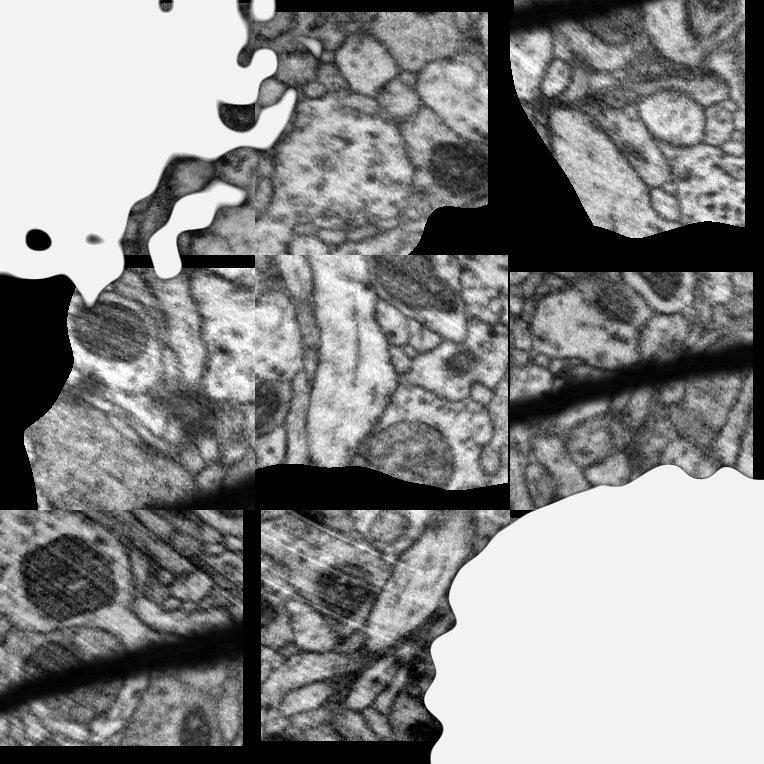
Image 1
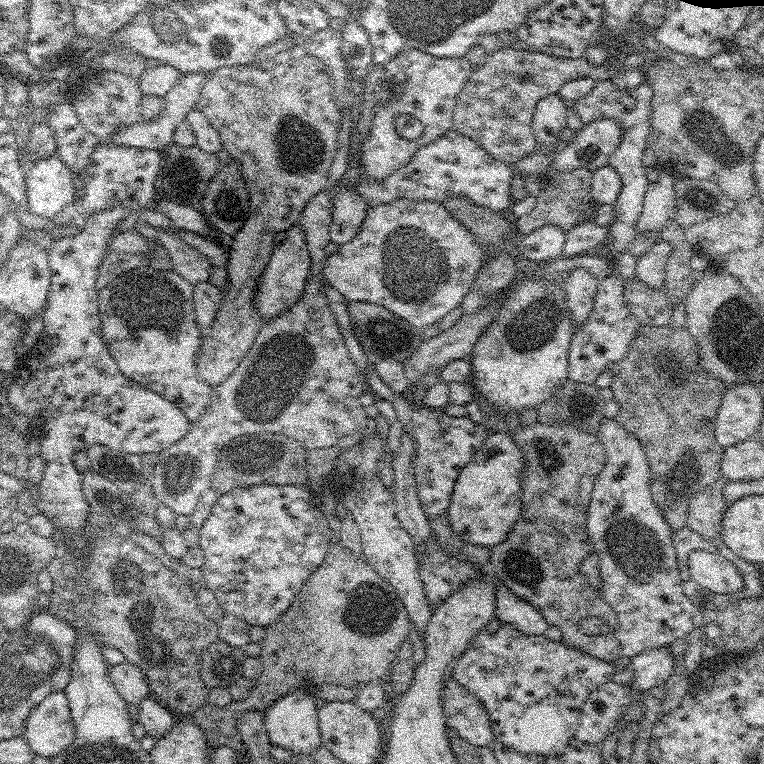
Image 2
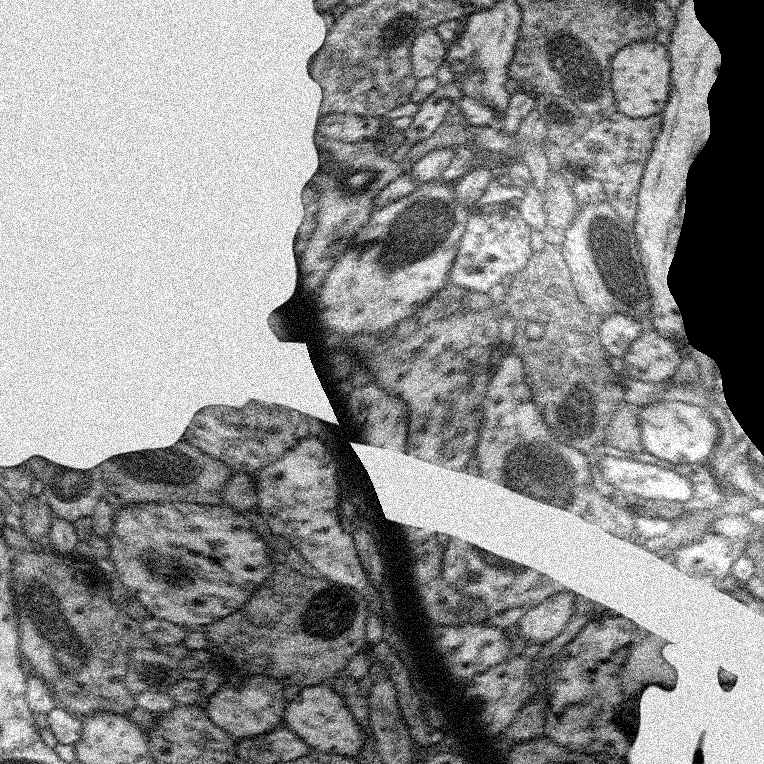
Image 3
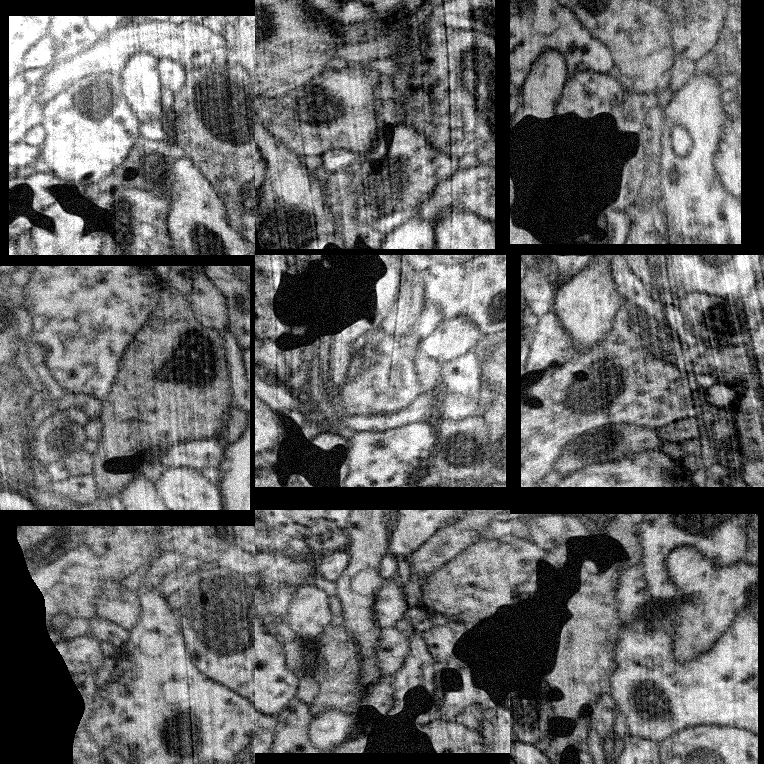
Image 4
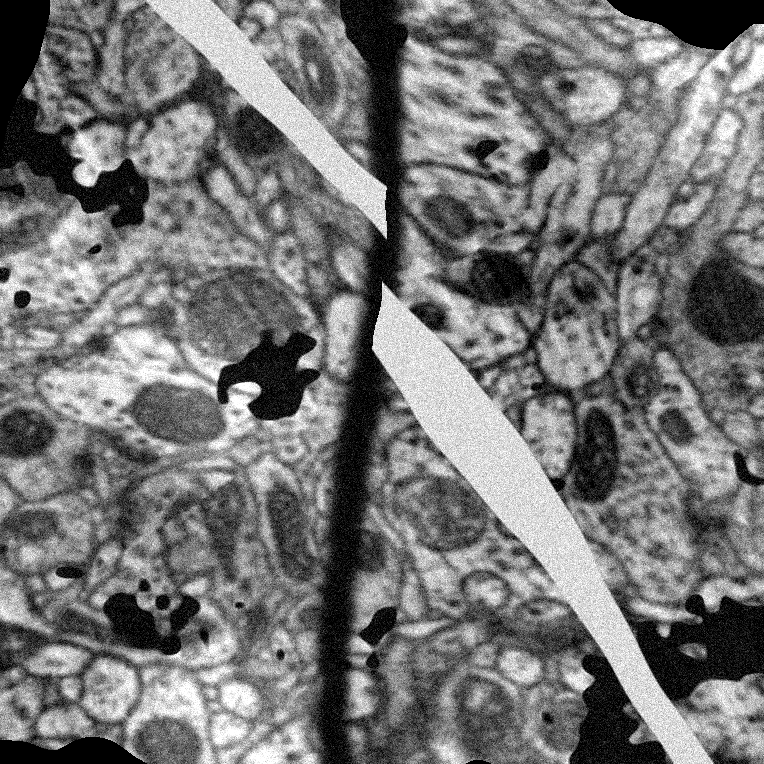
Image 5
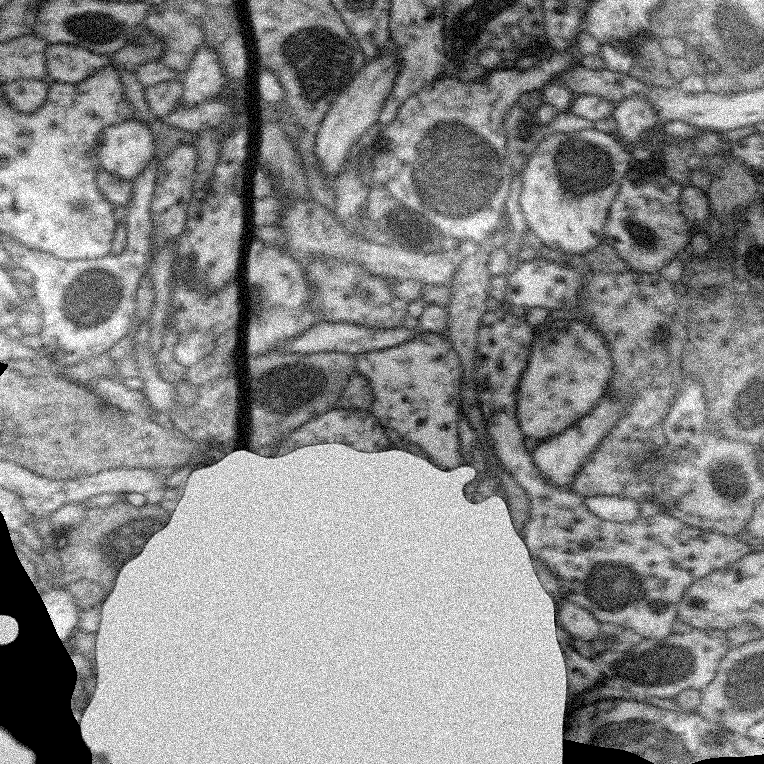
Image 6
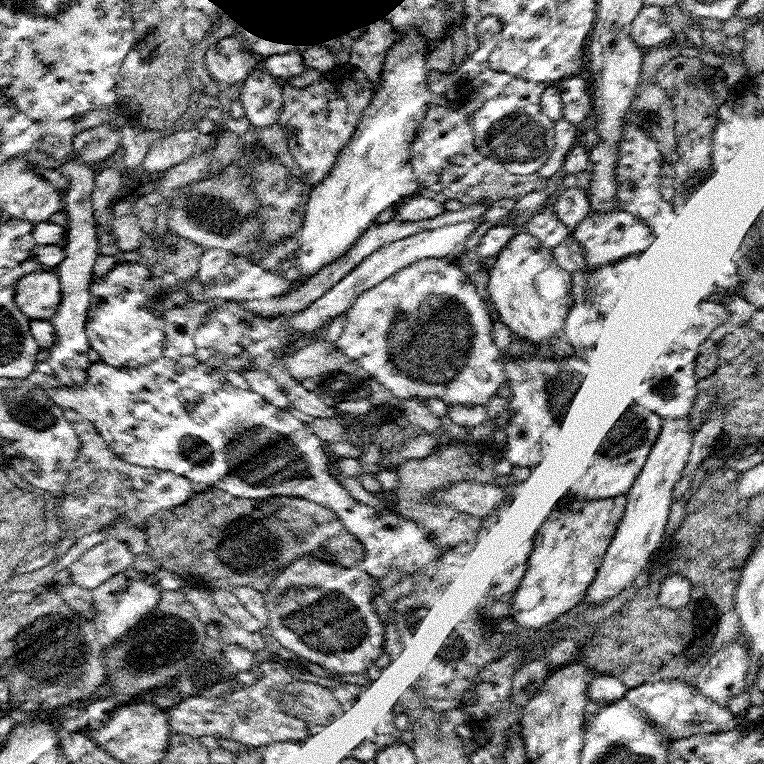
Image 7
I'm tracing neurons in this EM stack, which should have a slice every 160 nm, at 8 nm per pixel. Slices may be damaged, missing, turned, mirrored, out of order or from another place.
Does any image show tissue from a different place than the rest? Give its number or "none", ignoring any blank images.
none

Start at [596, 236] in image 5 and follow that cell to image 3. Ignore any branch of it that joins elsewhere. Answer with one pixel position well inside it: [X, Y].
[430, 168]

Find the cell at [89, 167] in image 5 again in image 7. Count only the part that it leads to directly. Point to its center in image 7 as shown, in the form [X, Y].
[38, 295]

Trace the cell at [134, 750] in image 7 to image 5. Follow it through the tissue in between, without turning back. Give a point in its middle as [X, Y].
[112, 688]

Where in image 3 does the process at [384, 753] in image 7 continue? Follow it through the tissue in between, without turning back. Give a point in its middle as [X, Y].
[250, 708]

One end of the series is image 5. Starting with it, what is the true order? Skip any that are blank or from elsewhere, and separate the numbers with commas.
5, 4, 2, 3, 6, 1, 7

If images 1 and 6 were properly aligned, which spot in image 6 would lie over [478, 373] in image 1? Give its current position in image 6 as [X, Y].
[684, 671]

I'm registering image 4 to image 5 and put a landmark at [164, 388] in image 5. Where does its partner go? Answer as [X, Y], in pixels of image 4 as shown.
[176, 702]

